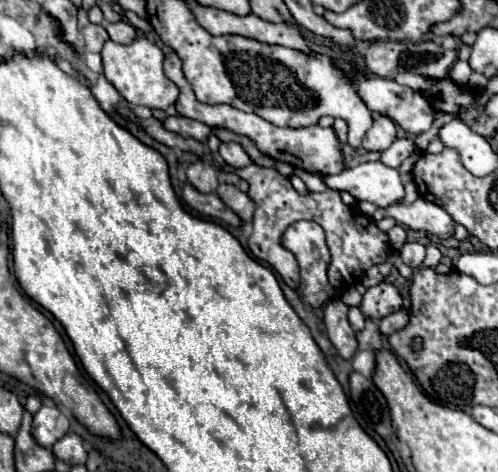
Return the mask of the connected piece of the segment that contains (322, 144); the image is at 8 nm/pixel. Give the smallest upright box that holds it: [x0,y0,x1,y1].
[164,52,344,176]

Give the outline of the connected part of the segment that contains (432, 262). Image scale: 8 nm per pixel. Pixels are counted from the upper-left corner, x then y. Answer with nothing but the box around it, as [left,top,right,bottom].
[424,246,442,268]

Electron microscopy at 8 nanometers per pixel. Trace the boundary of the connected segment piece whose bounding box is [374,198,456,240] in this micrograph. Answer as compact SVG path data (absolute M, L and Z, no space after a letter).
M418 198L412 204L394 204L388 208L378 208L374 214L374 220L382 218L394 218L398 224L404 224L414 230L430 232L436 238L450 240L454 238L454 220L444 212L440 206Z

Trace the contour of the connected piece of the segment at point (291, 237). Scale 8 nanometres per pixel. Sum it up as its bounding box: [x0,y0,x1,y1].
[282,220,336,308]

